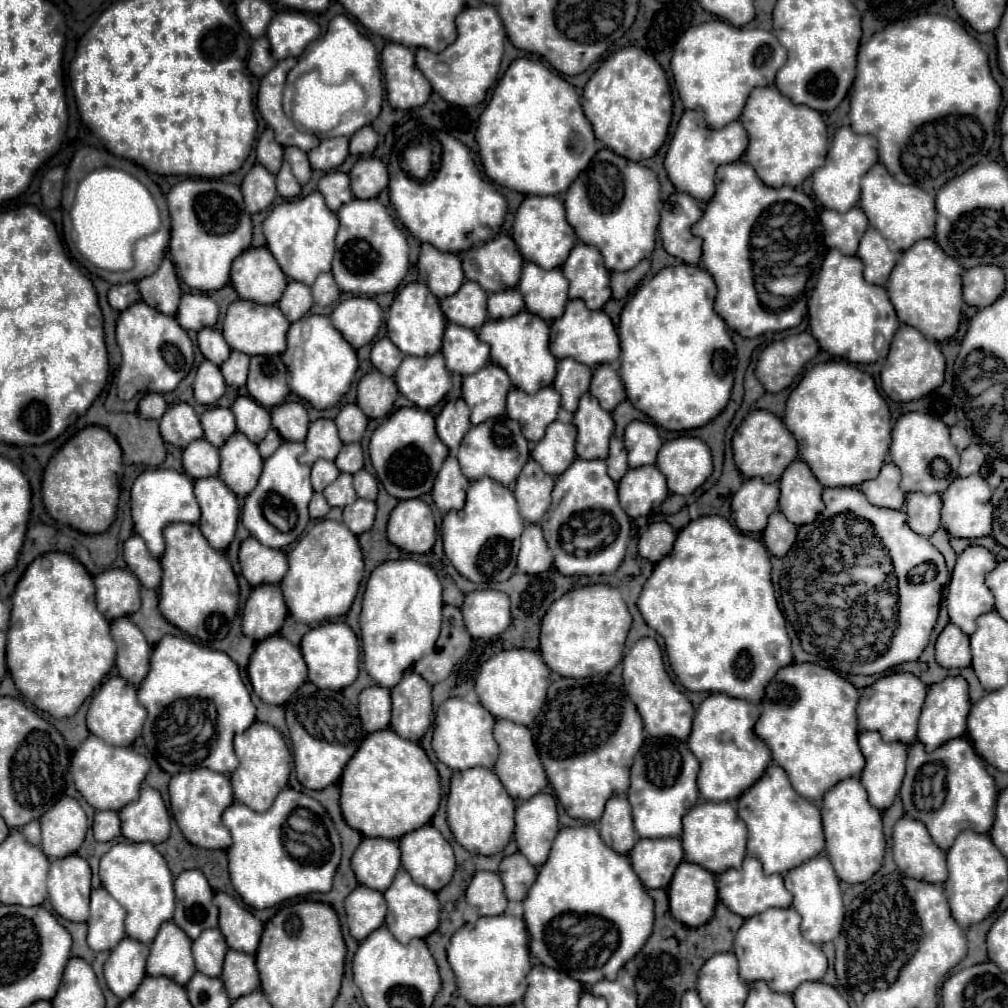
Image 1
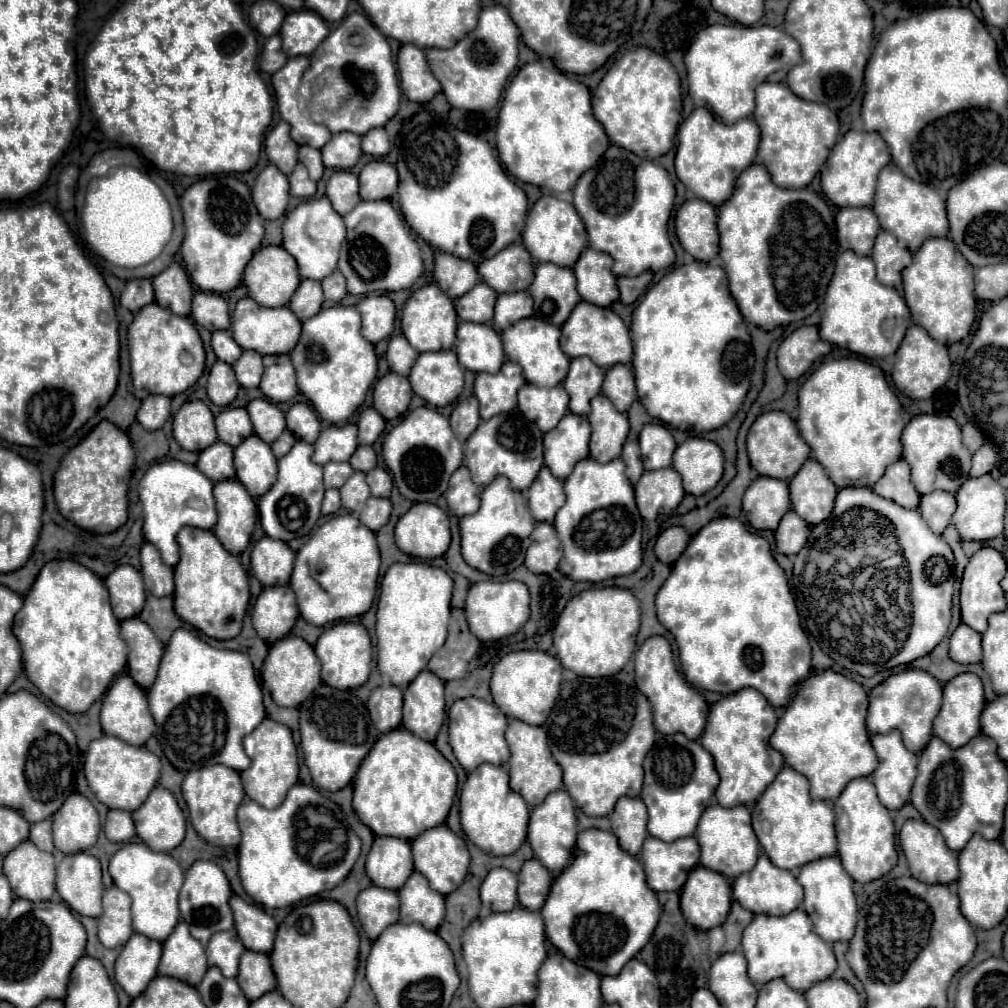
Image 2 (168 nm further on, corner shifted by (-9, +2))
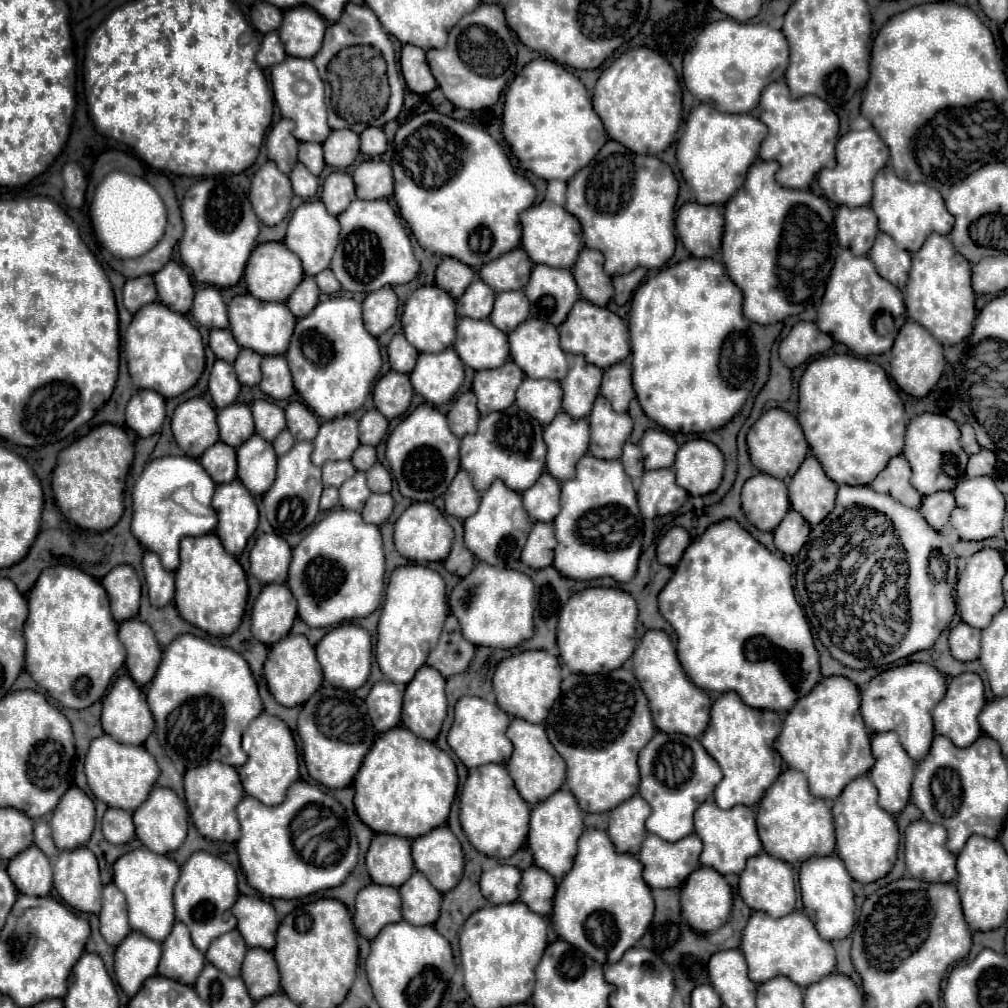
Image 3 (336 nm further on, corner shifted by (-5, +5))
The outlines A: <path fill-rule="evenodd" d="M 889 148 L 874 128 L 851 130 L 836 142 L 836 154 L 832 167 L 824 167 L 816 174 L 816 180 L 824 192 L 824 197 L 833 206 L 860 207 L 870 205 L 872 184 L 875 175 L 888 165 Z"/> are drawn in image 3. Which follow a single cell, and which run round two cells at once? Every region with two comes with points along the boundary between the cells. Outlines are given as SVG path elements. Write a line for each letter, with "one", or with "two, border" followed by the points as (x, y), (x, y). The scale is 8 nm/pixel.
A: one

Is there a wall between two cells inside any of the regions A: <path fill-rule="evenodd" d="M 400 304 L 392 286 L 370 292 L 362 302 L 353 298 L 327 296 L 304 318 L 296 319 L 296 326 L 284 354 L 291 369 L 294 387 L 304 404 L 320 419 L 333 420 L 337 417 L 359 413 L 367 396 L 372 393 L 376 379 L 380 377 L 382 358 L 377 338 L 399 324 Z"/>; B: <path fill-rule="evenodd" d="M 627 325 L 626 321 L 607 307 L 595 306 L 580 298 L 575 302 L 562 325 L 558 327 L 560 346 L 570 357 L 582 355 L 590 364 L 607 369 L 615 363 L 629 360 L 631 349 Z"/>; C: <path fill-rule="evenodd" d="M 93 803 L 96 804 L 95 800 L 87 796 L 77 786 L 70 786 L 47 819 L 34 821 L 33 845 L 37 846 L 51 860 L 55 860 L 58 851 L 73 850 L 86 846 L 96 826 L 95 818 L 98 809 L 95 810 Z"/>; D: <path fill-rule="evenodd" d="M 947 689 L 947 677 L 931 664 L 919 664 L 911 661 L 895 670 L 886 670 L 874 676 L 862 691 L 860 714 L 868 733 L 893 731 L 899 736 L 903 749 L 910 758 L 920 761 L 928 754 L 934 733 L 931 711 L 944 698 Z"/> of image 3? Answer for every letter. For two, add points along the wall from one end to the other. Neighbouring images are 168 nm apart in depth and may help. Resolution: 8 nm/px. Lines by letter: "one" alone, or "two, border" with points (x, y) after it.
A: two, border (362, 302), (361, 317), (364, 328), (376, 339)
B: one
C: two, border (47, 819), (52, 841), (58, 850)
D: one

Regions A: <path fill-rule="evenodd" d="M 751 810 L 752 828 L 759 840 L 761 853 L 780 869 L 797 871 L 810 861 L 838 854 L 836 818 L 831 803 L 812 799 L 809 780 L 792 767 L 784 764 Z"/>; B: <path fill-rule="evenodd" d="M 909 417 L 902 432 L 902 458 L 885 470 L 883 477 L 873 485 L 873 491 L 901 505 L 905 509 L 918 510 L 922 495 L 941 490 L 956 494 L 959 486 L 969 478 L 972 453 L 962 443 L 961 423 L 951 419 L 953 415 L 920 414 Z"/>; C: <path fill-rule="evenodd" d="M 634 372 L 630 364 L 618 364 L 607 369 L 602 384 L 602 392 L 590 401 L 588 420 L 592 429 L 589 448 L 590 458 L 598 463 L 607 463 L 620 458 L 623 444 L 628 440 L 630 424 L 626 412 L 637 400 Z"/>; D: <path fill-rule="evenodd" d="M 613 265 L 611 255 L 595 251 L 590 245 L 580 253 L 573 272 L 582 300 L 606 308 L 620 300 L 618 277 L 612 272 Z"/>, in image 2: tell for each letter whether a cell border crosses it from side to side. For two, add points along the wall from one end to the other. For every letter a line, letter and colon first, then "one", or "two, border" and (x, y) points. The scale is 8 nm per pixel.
A: one
B: two, border (902, 457), (909, 466), (911, 483), (921, 495)
C: two, border (602, 392), (619, 411), (625, 413)
D: one

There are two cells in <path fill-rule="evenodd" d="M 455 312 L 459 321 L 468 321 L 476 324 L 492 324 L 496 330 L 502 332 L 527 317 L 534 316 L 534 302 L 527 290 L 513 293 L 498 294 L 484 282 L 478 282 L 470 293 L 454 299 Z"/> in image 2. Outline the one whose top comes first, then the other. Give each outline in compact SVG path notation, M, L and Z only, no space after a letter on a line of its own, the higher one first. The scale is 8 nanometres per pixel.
M478 282L470 293L454 299L459 321L476 324L492 324L498 293L484 282Z
M527 290L498 294L492 326L502 332L527 317L534 316L534 302Z

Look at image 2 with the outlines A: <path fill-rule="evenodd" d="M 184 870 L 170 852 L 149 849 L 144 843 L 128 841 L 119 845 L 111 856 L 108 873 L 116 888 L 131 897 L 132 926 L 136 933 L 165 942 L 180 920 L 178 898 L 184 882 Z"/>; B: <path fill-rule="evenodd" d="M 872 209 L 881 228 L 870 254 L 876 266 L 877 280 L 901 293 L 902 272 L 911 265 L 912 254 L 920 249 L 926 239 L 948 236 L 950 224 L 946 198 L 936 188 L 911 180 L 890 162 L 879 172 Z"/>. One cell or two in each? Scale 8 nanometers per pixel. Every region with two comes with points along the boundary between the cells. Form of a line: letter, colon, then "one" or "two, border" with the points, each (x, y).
A: one
B: two, border (881, 229), (890, 232), (901, 246), (912, 253)

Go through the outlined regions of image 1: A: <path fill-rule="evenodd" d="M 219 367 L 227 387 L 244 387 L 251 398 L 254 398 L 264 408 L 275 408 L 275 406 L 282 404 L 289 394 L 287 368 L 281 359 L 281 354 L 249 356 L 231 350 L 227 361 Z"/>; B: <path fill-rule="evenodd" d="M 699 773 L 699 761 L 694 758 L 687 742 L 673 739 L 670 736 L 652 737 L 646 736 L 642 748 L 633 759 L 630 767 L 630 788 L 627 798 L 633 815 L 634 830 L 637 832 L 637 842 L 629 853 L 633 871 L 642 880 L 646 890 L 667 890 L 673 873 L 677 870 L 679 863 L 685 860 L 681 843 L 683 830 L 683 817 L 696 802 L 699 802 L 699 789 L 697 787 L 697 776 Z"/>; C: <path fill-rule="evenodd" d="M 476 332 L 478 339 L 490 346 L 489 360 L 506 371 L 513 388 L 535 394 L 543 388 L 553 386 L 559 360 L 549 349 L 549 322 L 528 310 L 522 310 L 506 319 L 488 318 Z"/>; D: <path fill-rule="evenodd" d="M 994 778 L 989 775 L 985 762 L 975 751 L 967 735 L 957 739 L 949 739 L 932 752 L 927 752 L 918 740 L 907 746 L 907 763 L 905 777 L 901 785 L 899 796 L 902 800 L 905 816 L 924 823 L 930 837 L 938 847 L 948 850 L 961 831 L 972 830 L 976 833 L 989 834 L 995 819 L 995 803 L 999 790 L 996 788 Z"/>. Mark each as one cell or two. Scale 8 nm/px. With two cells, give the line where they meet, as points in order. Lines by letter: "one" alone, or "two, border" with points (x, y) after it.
A: two, border (251, 356), (248, 361), (248, 373), (244, 386)
B: two, border (679, 837), (659, 837), (639, 838)
C: one
D: one

